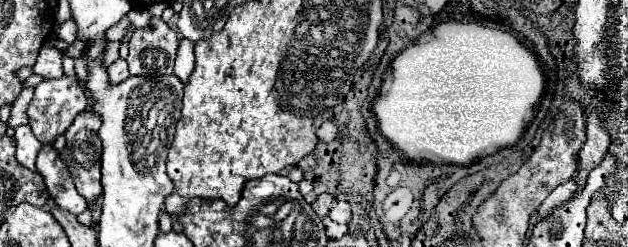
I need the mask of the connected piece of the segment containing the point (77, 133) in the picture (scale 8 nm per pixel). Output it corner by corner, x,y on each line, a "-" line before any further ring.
93,107
81,111
75,123
67,129
67,145
59,153
63,163
69,167
77,191
93,201
101,195
101,143
99,143
99,115

